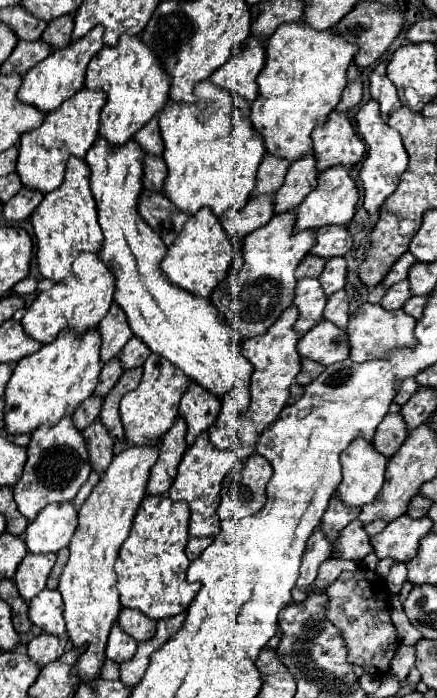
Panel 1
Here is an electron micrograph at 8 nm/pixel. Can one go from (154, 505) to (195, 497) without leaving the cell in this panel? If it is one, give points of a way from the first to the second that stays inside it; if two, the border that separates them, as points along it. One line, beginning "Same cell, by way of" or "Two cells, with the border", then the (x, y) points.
Two cells, with the border (168, 495), (171, 500), (188, 504), (190, 510), (190, 538), (185, 552), (190, 561)

